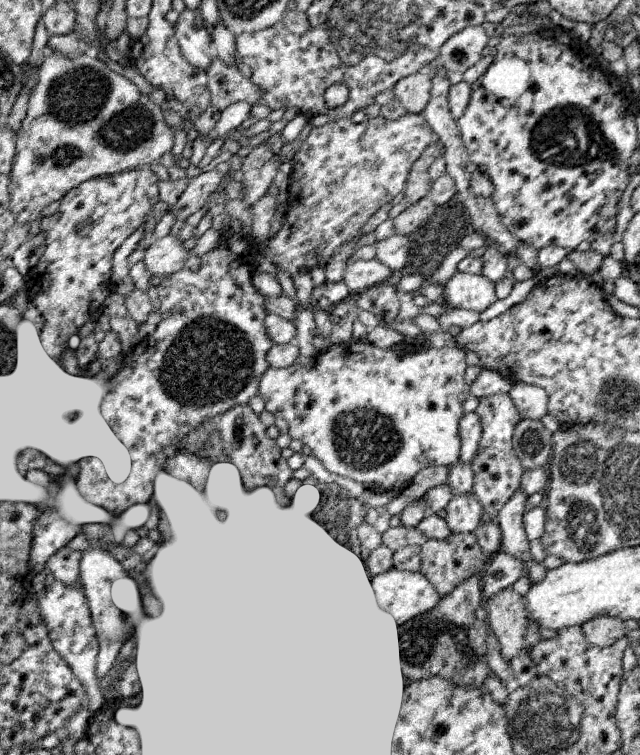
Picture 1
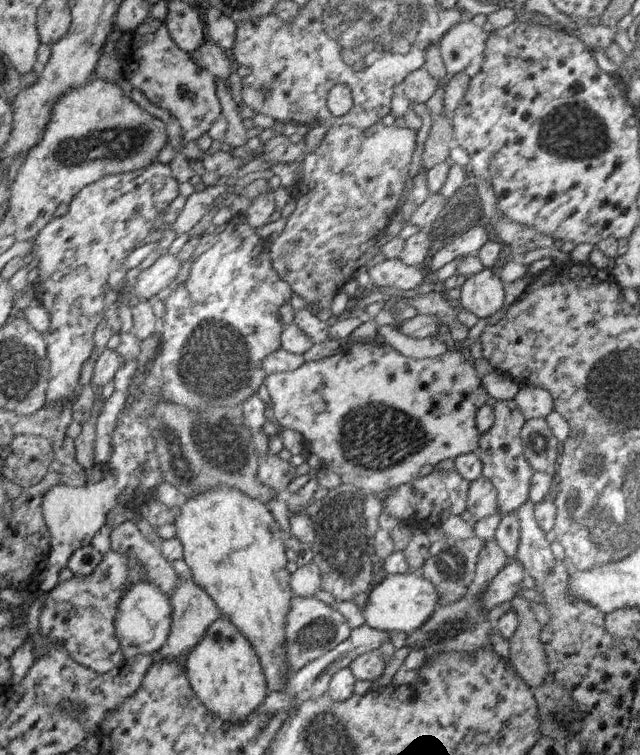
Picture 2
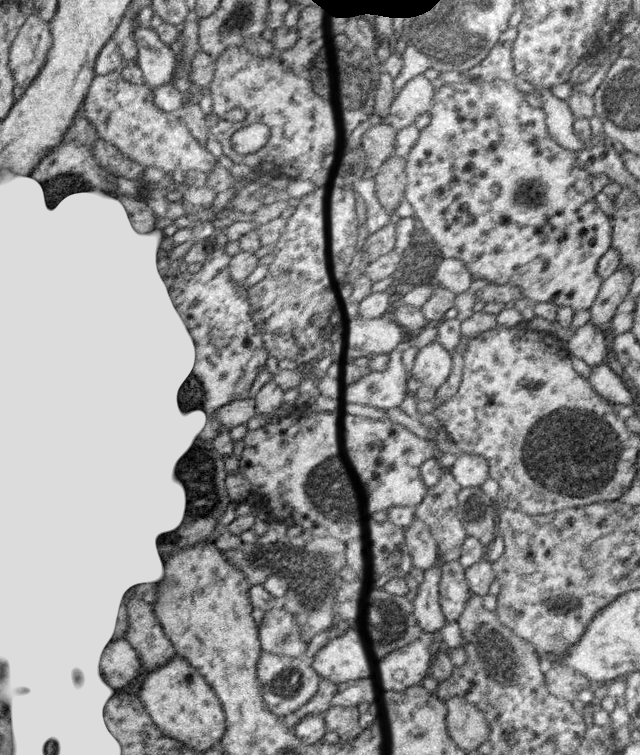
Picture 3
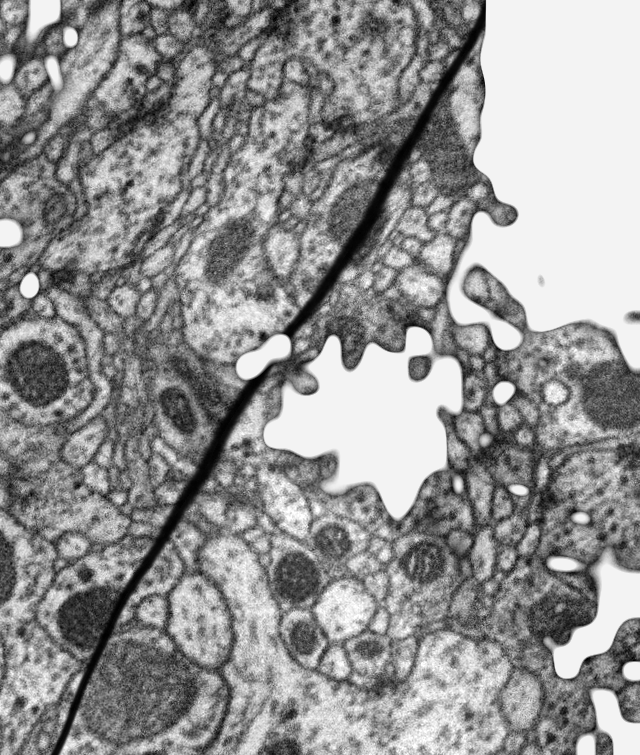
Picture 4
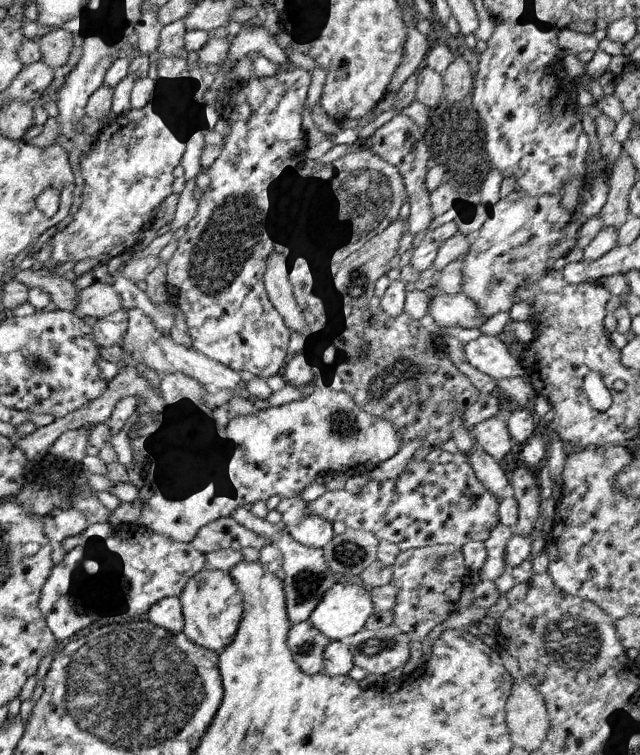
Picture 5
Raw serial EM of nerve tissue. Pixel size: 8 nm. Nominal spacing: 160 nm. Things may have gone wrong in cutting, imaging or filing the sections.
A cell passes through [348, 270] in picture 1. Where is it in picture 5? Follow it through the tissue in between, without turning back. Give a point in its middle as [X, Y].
[460, 311]

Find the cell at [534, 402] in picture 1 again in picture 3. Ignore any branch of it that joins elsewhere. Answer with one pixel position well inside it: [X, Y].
[470, 472]

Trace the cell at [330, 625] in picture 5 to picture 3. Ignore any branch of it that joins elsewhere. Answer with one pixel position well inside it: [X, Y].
[354, 656]

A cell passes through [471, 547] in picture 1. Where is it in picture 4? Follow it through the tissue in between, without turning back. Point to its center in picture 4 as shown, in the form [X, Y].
[424, 575]

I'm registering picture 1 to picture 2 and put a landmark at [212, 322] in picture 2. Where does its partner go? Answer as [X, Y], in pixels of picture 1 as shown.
[203, 318]

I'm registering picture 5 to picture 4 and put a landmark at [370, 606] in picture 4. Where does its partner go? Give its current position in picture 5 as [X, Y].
[376, 606]

